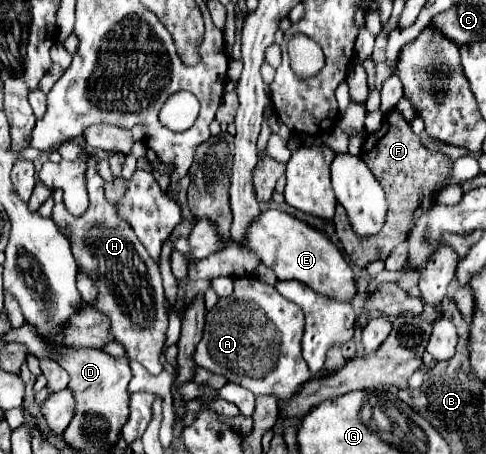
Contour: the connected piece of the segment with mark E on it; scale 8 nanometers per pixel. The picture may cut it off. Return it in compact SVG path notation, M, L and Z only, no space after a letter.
M267 209L261 213L257 221L247 231L247 239L243 243L251 251L255 251L269 269L275 271L277 279L295 279L311 287L315 293L325 295L335 301L351 303L351 299L357 295L357 281L351 265L345 261L343 253L335 243L329 241L327 235L321 231L309 227L307 223L299 221L297 217L277 211L277 209Z

